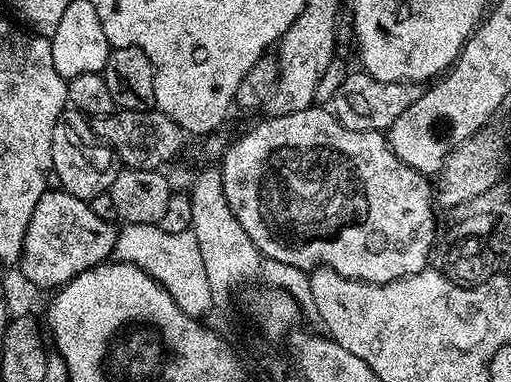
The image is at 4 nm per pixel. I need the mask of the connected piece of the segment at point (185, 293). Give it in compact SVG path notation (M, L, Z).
M126 223L118 230L113 255L116 262L135 265L147 272L152 279L159 281L165 286L167 293L171 293L175 305L179 305L179 309L183 309L183 313L194 317L205 317L209 310L214 310L211 286L203 267L202 254L199 253L198 242L195 241L191 230L183 233L167 233L167 229L163 229L156 223Z

